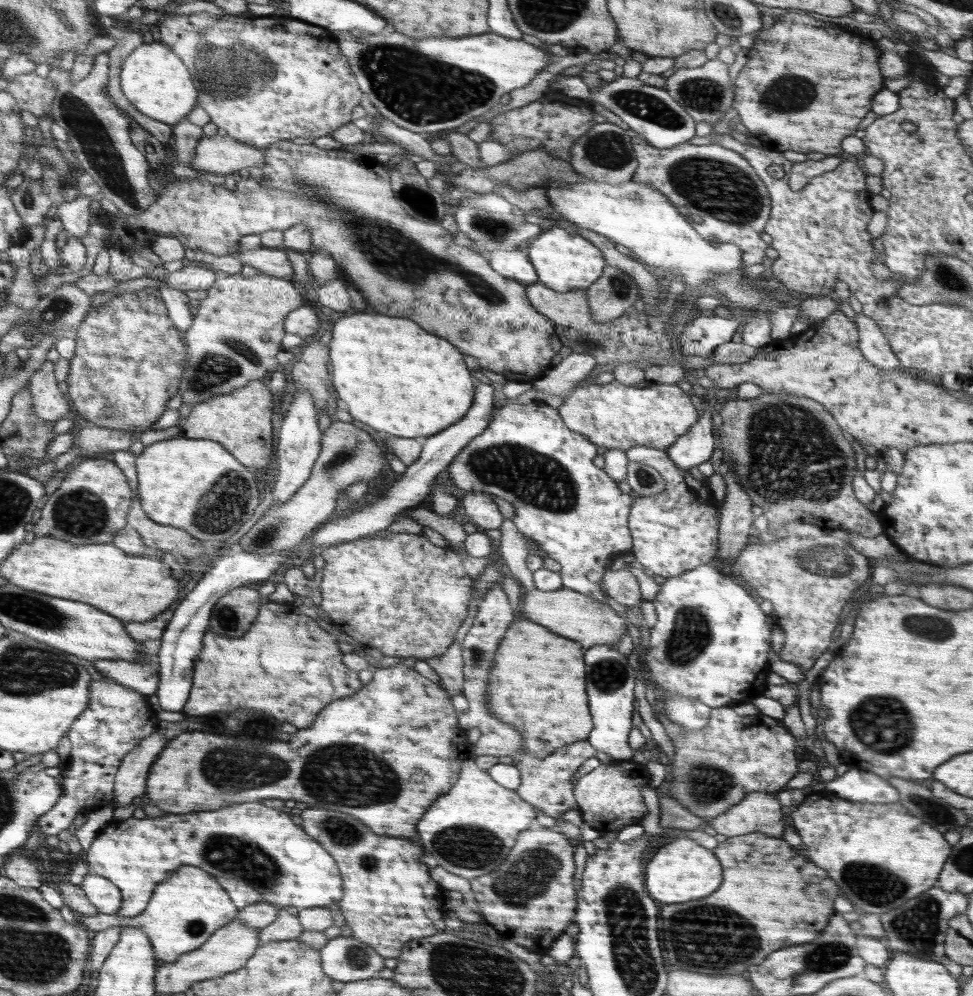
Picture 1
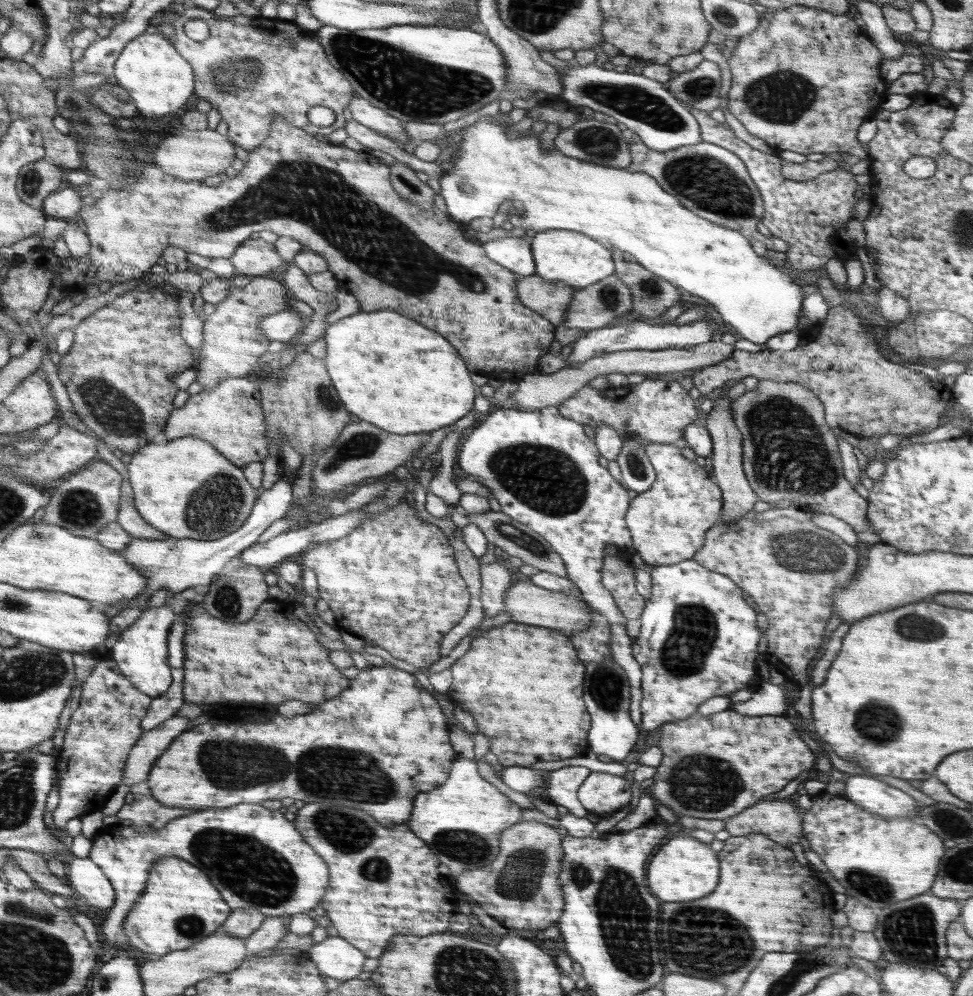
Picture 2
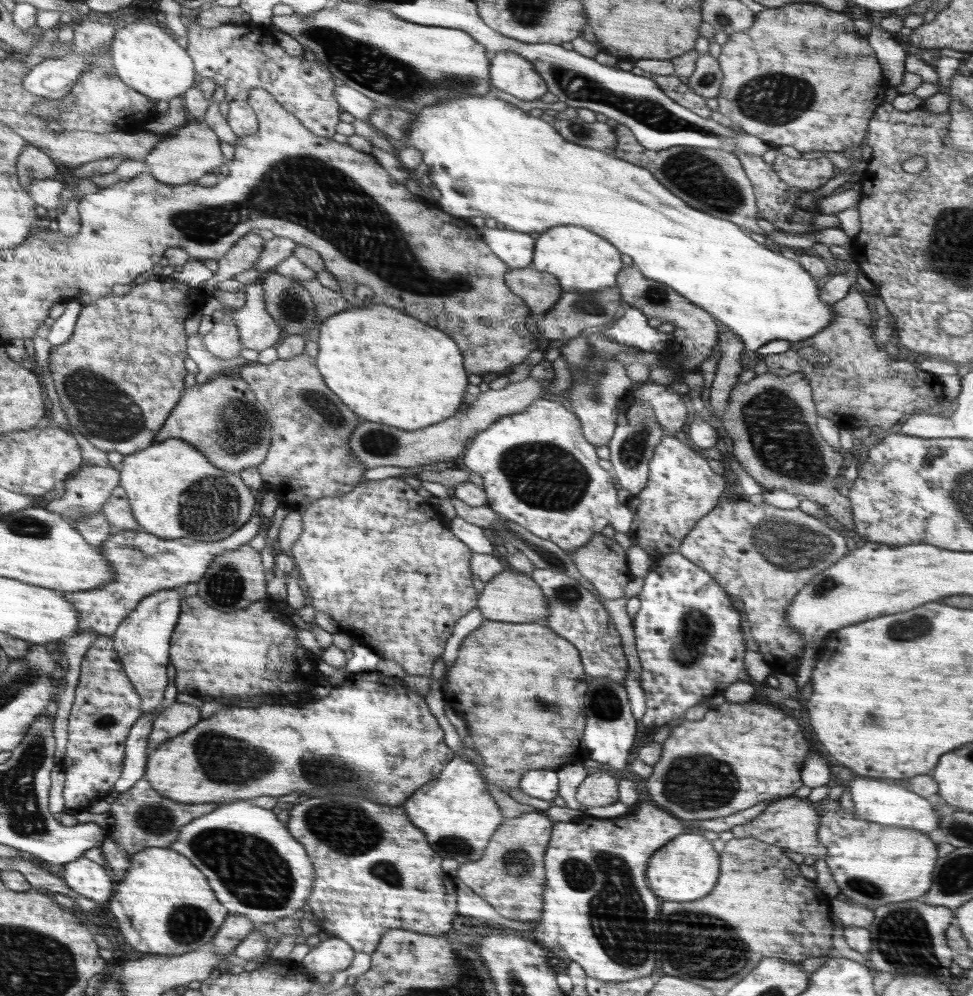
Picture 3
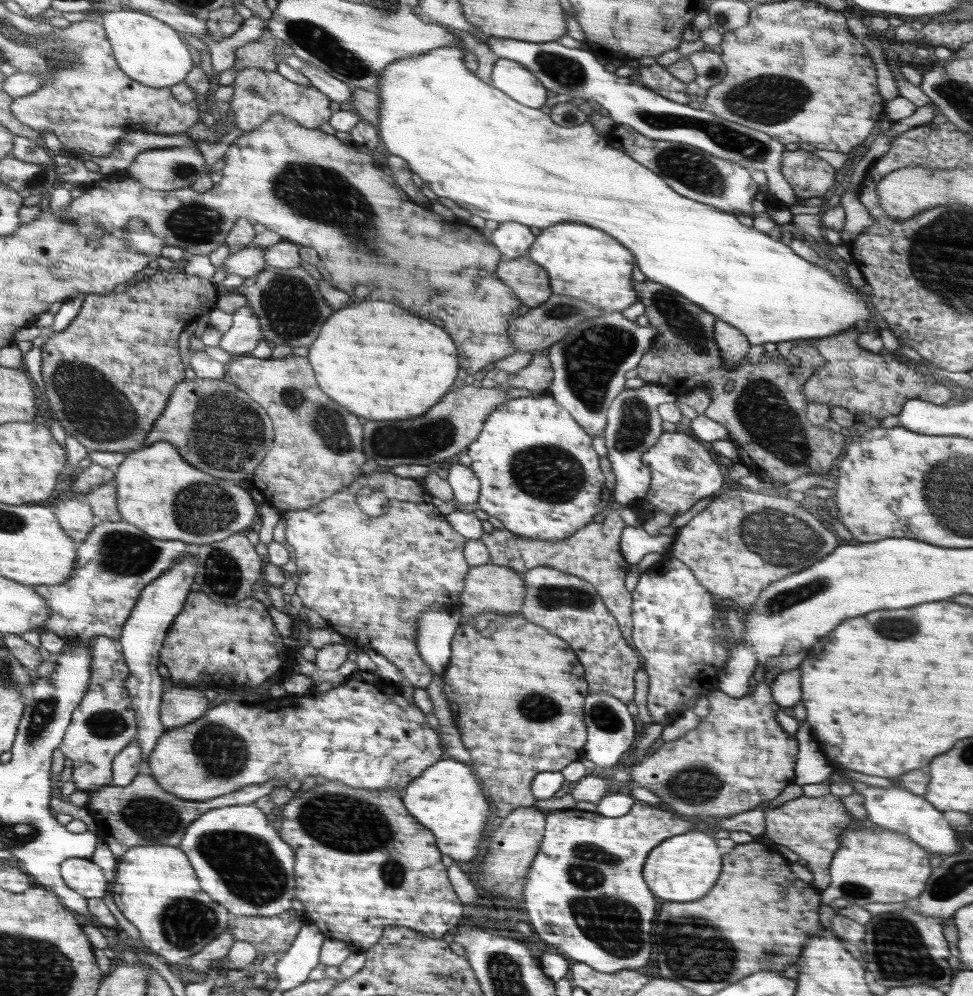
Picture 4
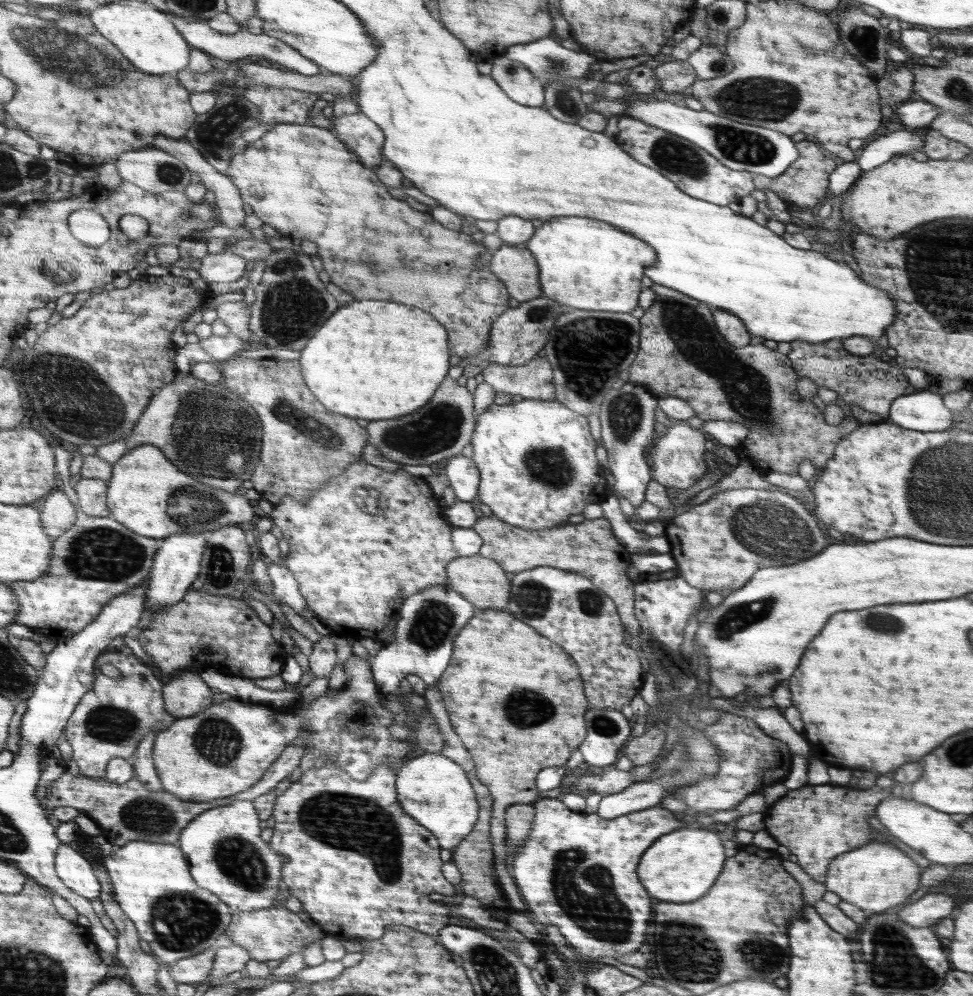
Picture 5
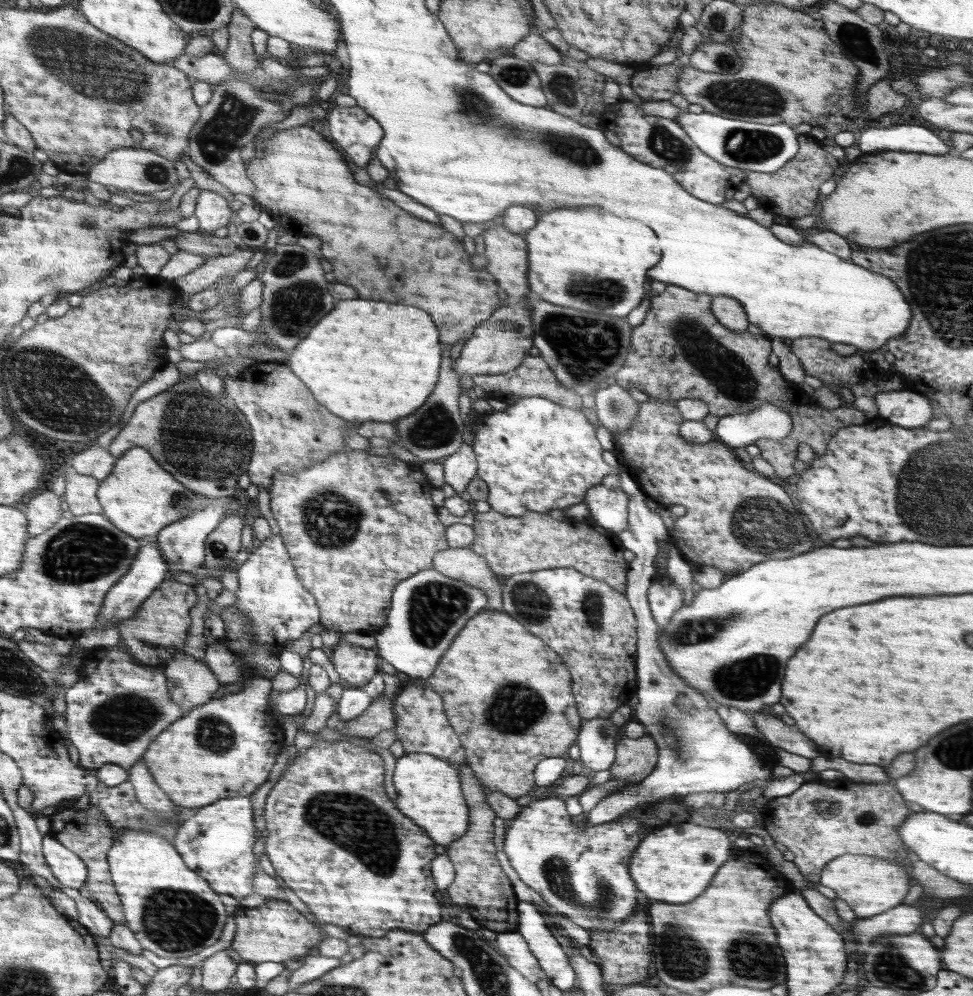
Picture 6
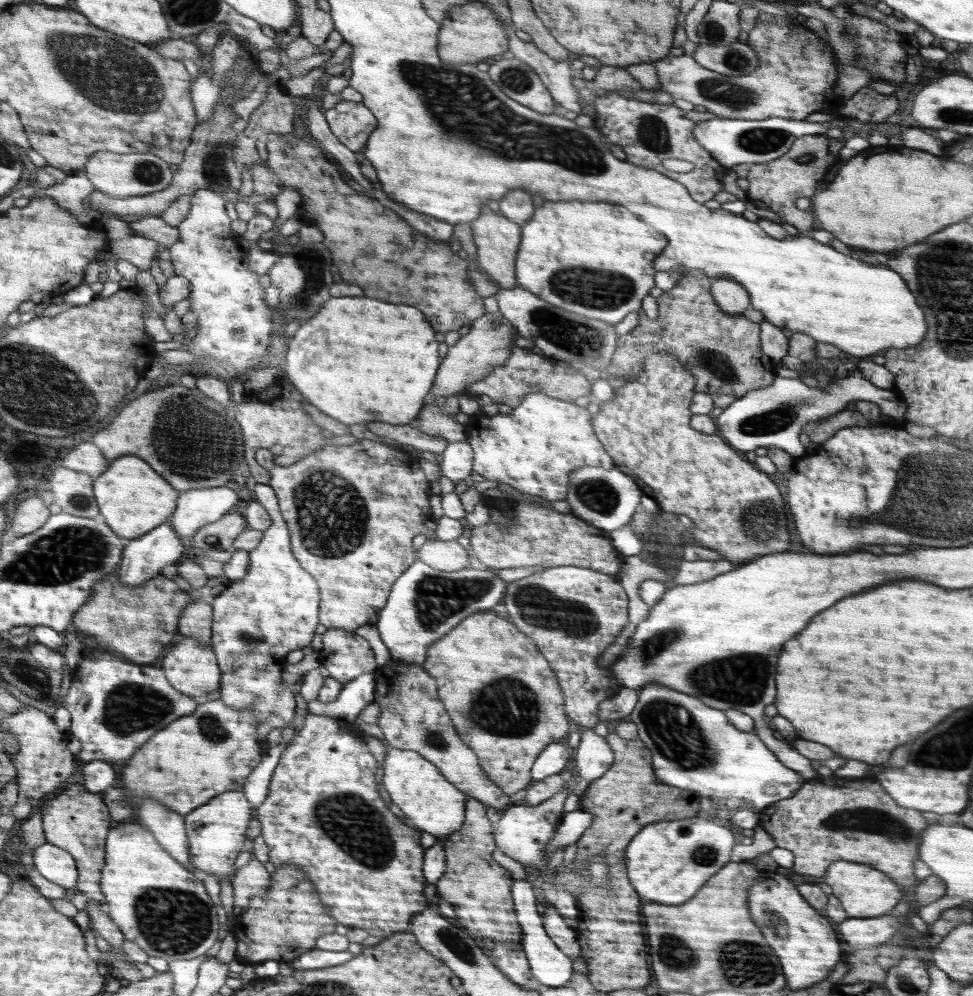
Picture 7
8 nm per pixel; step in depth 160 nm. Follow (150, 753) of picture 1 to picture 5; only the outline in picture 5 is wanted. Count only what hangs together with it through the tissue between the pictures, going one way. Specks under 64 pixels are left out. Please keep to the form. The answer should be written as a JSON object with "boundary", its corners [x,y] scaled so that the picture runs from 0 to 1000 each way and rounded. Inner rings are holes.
{"boundary":[[[186,675],[176,679],[175,686],[168,689],[169,711],[173,717],[181,722],[191,721],[207,716],[210,712],[214,712],[218,708],[218,691],[214,691],[206,679],[201,679],[199,675]]]}

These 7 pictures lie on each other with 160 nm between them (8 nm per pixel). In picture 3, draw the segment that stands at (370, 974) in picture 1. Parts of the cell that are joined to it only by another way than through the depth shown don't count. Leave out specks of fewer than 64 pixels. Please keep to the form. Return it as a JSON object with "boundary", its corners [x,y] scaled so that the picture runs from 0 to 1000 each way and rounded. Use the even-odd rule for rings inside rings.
{"boundary":[[[338,940],[318,954],[310,965],[310,972],[320,979],[324,976],[343,977],[363,968],[364,961],[365,954],[360,947]]]}

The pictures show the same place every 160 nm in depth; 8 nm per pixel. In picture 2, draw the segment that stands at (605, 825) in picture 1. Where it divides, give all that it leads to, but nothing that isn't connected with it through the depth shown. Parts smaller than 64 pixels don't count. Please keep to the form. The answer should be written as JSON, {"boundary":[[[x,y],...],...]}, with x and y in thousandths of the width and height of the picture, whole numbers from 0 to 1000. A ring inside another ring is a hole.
{"boundary":[[[607,775],[593,794],[594,804],[615,822],[622,822],[649,805],[649,786],[640,779]]]}

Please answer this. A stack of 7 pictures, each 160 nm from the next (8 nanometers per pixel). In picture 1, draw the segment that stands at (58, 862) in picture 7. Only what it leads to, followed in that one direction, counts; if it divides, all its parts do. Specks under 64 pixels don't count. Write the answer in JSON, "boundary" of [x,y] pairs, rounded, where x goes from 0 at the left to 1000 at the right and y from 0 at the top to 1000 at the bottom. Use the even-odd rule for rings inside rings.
{"boundary":[[[92,876],[86,881],[82,892],[102,917],[118,919],[124,914],[126,909],[124,894],[118,887],[113,886],[113,883]]]}

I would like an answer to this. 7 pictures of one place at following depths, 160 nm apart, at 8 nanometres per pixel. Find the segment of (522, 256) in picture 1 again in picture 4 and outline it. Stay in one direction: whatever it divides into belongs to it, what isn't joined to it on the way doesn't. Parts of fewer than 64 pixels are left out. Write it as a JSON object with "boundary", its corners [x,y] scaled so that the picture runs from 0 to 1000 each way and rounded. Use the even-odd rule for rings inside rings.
{"boundary":[[[516,223],[504,235],[504,243],[515,253],[517,259],[526,261],[541,256],[551,238],[544,227]]]}

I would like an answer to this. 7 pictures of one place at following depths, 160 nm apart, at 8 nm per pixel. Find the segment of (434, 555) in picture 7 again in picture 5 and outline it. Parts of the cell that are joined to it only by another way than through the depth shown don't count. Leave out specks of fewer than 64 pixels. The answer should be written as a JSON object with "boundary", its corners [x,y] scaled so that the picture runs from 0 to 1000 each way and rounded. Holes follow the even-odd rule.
{"boundary":[[[472,558],[458,569],[462,590],[484,604],[492,612],[519,611],[524,600],[524,577],[505,560],[496,558]]]}

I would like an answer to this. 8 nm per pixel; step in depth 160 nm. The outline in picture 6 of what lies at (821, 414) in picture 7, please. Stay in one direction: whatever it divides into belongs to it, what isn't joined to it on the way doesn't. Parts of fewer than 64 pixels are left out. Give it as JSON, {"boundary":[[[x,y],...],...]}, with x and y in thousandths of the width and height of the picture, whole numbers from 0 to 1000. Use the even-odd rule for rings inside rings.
{"boundary":[[[935,390],[905,394],[899,398],[903,417],[929,430],[950,429],[960,420],[955,400]],[[788,404],[771,416],[751,416],[738,422],[735,438],[750,450],[777,446],[781,441],[802,442],[813,433],[812,417]]]}

